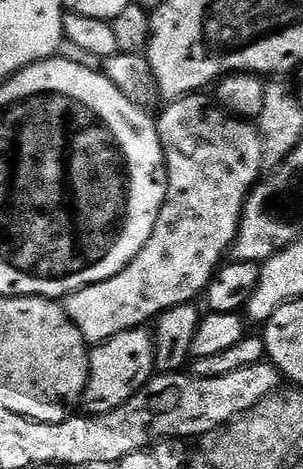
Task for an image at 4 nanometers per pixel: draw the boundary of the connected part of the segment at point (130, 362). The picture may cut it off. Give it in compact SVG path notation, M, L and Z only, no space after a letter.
M138 328L119 332L111 340L92 347L89 356L89 379L85 385L83 410L85 414L106 414L131 400L139 388L148 384L154 377L157 365L157 347L152 333Z

